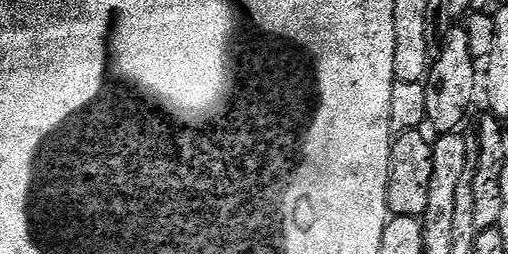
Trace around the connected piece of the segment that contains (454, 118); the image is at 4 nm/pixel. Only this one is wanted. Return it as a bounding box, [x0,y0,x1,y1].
[424,27,480,134]

